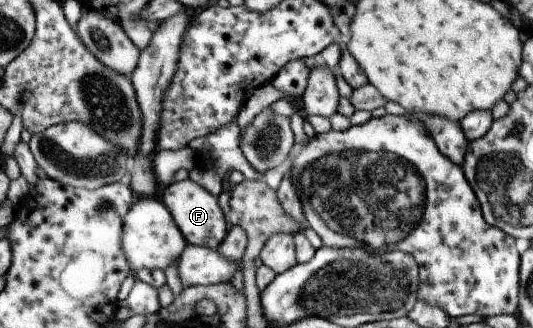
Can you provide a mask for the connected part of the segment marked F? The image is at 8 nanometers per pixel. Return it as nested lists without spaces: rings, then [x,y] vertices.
[[[187,178],[179,183],[174,182],[167,191],[161,193],[161,201],[174,215],[175,222],[182,230],[187,243],[195,246],[206,246],[213,250],[219,250],[223,241],[229,236],[231,229],[225,217],[225,211],[219,205],[219,197],[201,186],[198,182]]]

